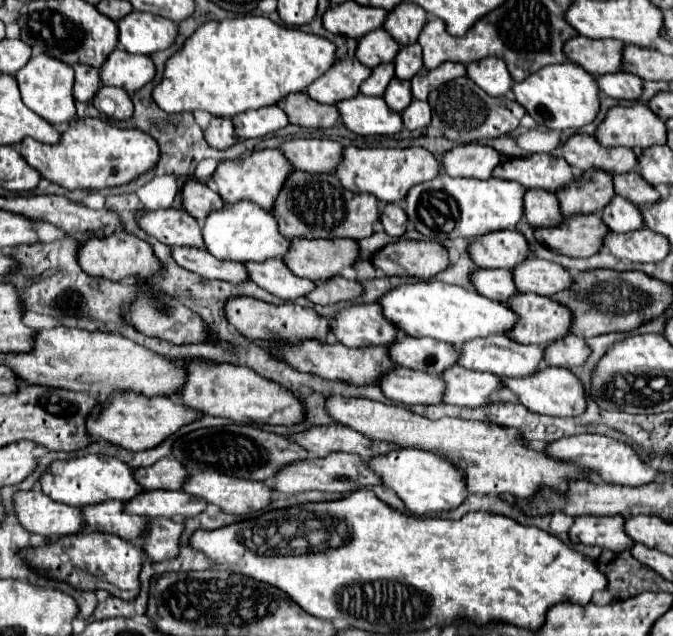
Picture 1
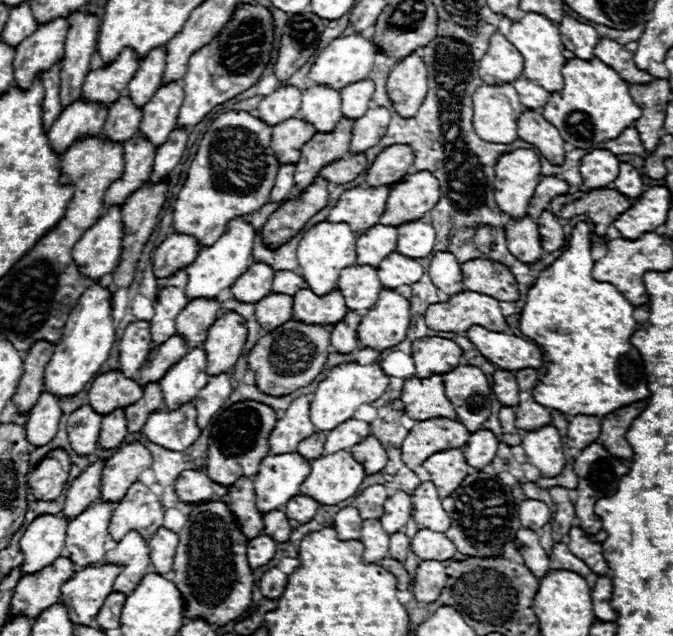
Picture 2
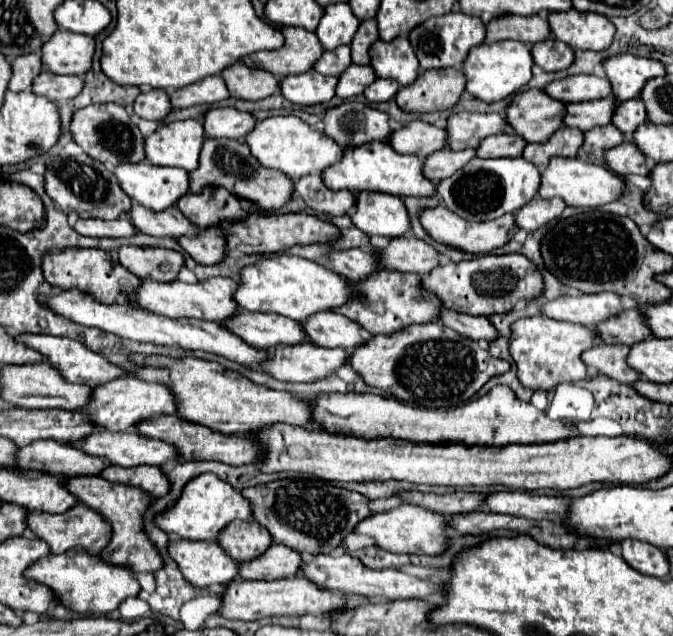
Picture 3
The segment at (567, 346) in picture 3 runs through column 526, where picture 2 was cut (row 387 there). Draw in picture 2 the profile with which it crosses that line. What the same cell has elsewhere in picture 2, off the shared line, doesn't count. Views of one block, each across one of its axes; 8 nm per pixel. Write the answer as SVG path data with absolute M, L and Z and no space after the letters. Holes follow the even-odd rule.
M378 358L372 364L366 364L366 366L362 366L358 362L338 364L336 368L332 368L326 374L326 378L318 384L318 388L314 392L314 400L310 404L312 424L316 426L316 430L330 432L338 424L342 424L342 420L352 418L360 404L370 404L370 402L378 400L384 394L386 388L388 388L388 376L382 372Z

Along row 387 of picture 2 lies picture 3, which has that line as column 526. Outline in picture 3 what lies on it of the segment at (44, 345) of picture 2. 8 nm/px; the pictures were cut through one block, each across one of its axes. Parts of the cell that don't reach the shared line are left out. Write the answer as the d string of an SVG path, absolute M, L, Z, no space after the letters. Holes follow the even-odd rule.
M510 14L510 18L494 18L486 26L486 44L494 44L500 40L518 40L524 44L536 44L550 38L550 26L538 14L534 18L518 18Z

